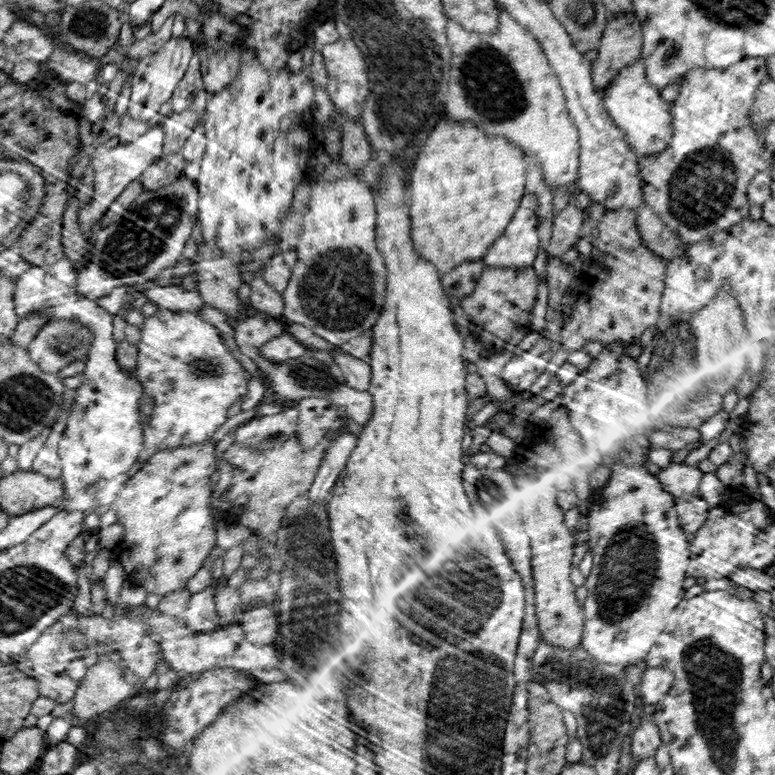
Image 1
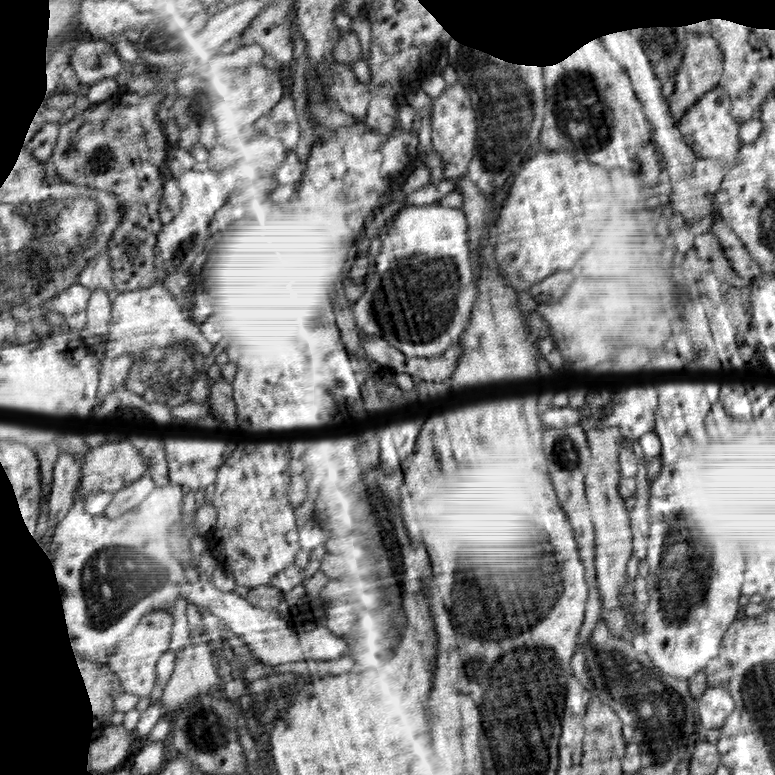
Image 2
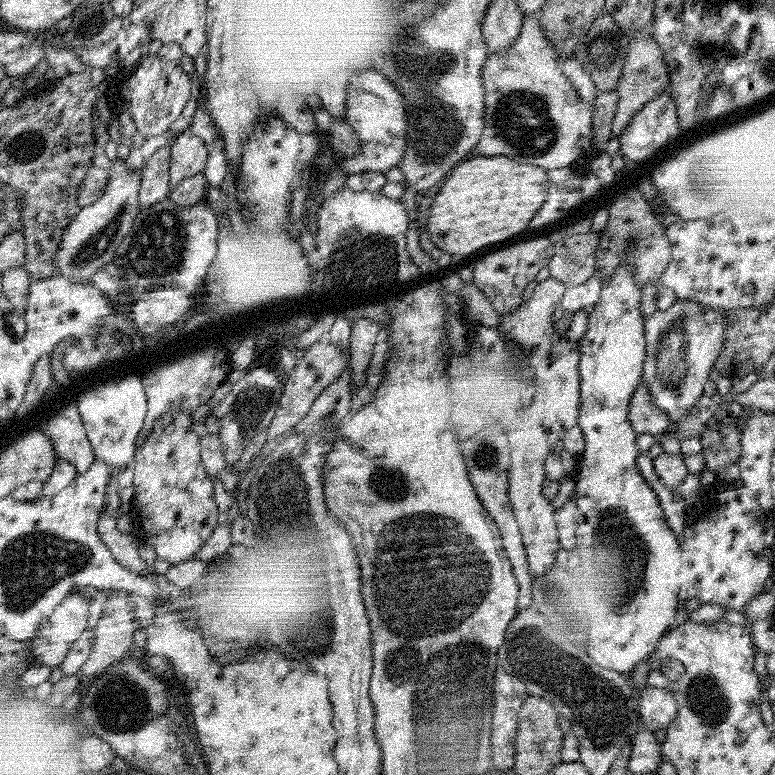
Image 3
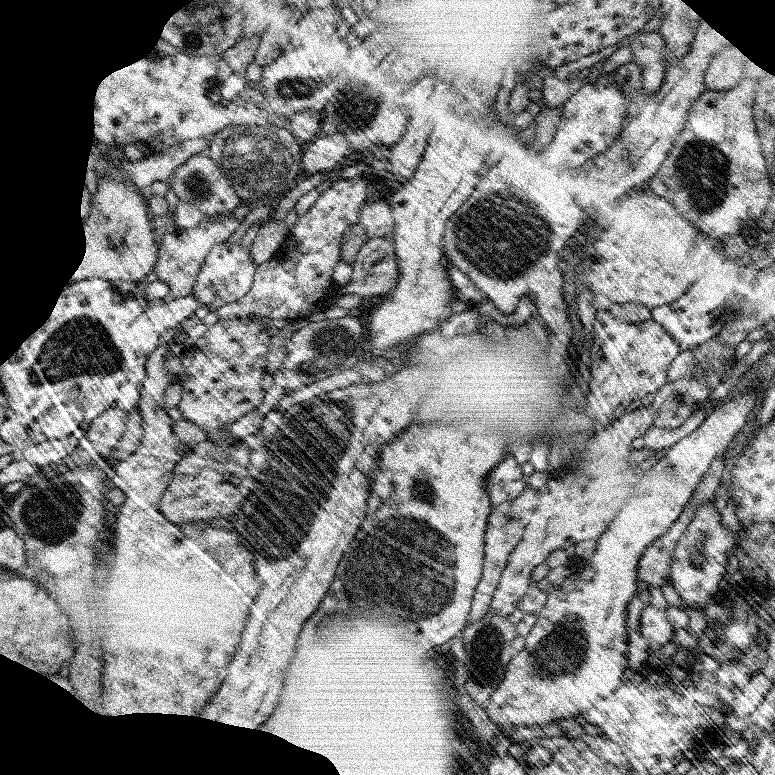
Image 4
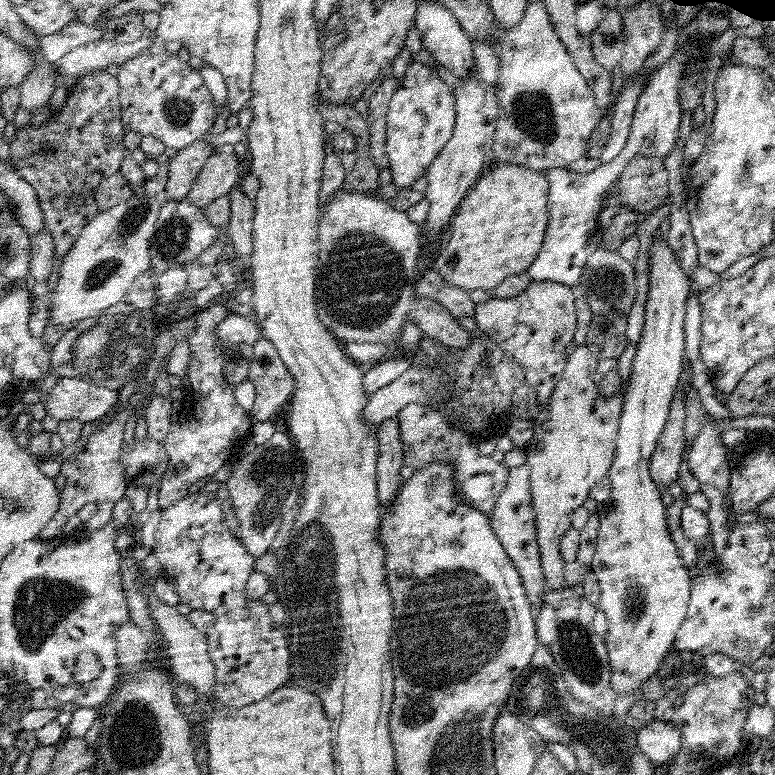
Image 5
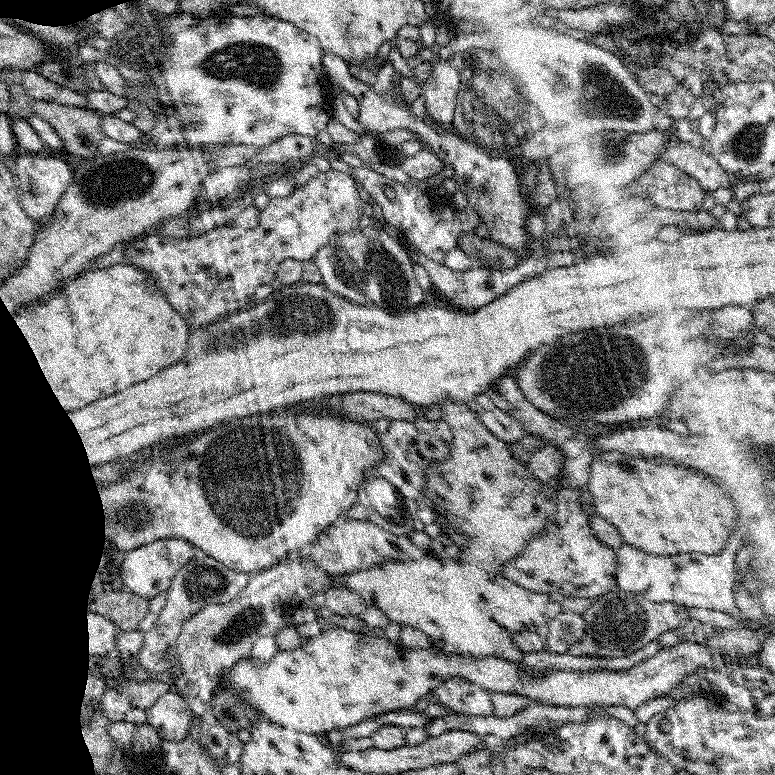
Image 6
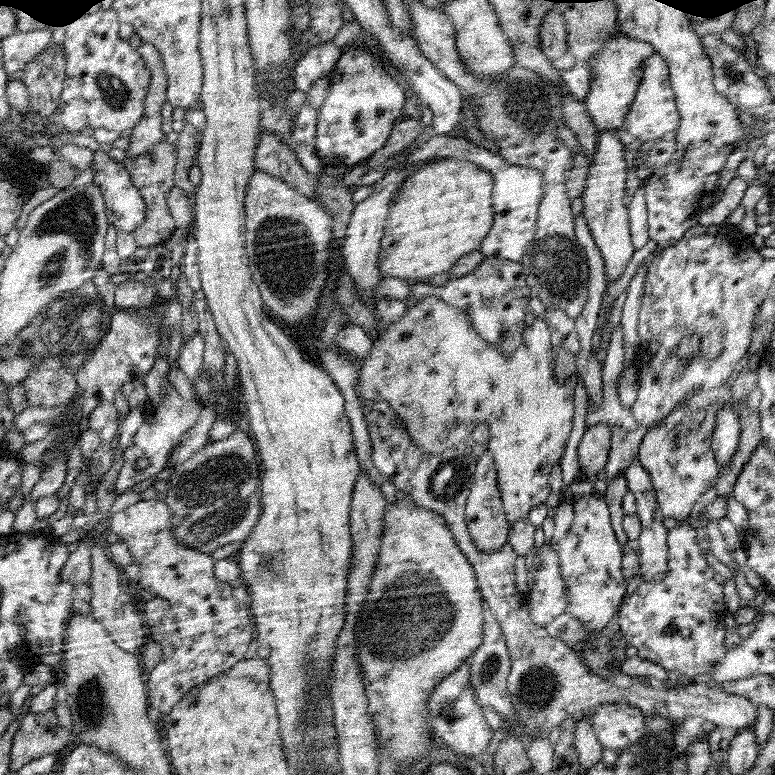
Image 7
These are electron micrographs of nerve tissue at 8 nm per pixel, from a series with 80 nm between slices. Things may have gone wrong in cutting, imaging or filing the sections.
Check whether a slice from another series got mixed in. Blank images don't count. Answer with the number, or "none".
none

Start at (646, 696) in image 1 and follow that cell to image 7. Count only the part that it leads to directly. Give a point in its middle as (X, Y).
(617, 726)

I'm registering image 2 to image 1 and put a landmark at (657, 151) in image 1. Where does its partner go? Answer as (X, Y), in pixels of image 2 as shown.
(740, 186)

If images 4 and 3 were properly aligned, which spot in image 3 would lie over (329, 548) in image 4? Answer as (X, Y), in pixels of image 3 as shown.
(354, 605)

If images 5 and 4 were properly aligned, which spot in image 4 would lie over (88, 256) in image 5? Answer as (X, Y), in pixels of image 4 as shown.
(284, 71)

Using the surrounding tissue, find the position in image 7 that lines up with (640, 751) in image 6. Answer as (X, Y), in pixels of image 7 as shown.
(677, 252)

